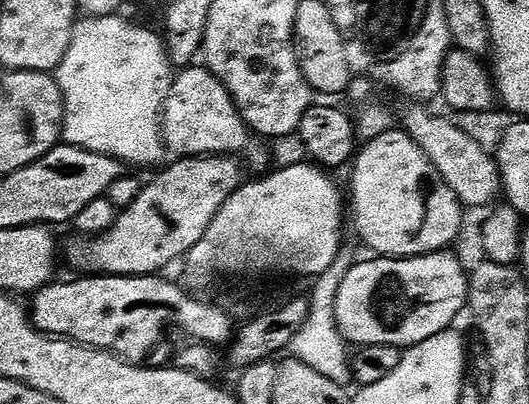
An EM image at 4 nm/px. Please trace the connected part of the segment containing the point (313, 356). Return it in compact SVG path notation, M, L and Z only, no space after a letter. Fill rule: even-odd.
M346 229L340 238L337 256L334 257L333 263L314 279L315 284L307 298L310 304L309 317L305 319L305 325L301 327L301 332L297 332L297 336L293 336L289 347L290 357L301 360L301 364L309 364L309 368L321 372L321 376L326 376L327 379L333 380L333 384L342 387L346 387L352 381L351 358L349 357L349 343L343 339L337 328L335 306L338 289L341 288L345 277L360 261L362 255L360 252L363 252L363 238L358 230Z

